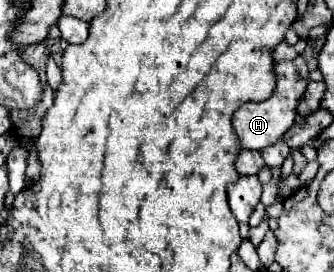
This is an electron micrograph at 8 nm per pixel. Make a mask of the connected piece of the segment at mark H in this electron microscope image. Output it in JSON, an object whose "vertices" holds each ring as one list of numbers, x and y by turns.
{"vertices":[[298,54,294,60,276,62,276,92,264,102,244,104,234,114,232,124,234,124,234,130,236,130,238,138,240,138,242,148,262,150,262,148,282,140,282,136,294,126,294,122,298,118,298,110,296,108,298,108,300,100,304,98,308,82,310,82,310,70,308,70,306,60,304,60,302,54]]}

